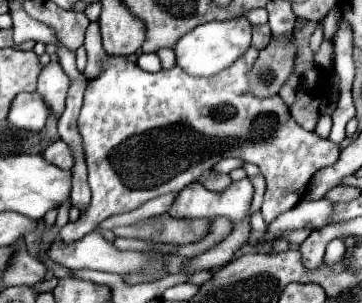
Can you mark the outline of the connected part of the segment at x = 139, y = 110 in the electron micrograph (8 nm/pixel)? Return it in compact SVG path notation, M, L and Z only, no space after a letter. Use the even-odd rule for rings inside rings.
M251 47L231 67L213 77L193 77L181 67L147 73L139 69L137 63L127 61L127 57L109 57L101 77L87 83L81 115L77 121L87 155L91 203L75 223L67 223L61 229L61 239L77 241L111 215L133 211L159 195L179 193L185 185L197 181L203 171L211 171L211 167L225 157L237 157L247 163L255 163L261 169L261 175L267 181L261 207L265 223L293 209L303 199L309 179L319 169L335 165L341 149L331 139L323 139L317 133L301 129L291 119L281 97L257 99L249 93L249 69L253 67L257 55L259 51Z

